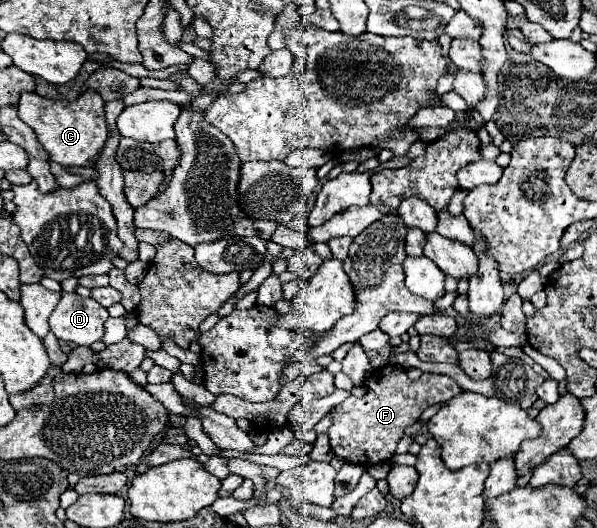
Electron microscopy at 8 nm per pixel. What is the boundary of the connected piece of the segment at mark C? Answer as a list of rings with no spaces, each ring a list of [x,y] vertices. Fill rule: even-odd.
[[[94,91],[82,93],[76,101],[54,101],[40,97],[38,93],[22,93],[16,109],[18,117],[38,135],[38,141],[50,155],[50,161],[64,167],[84,167],[92,157],[100,153],[108,137],[104,101]]]

